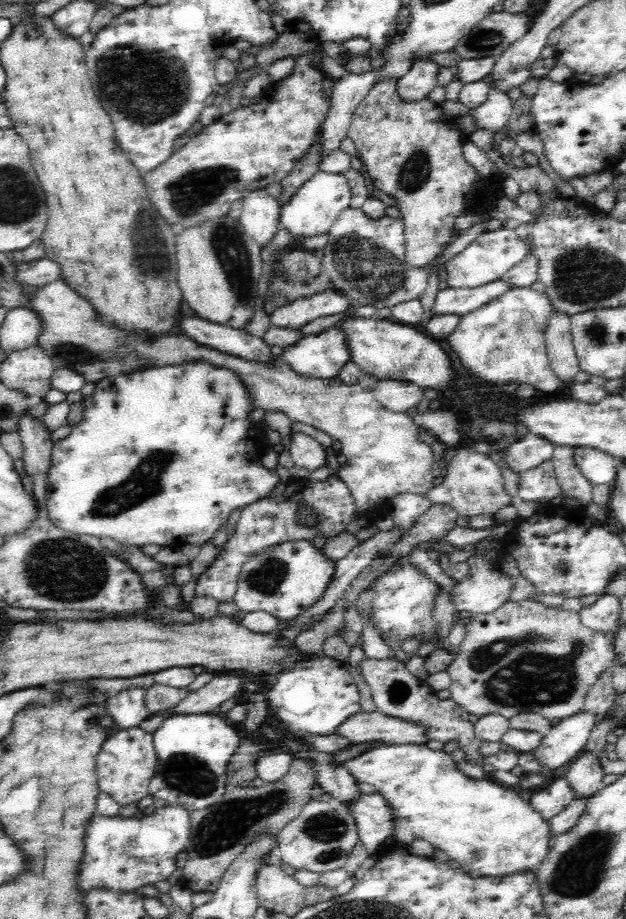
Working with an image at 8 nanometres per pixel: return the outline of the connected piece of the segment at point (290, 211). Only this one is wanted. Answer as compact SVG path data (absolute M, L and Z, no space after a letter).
M316 172L302 187L292 194L292 198L281 207L280 222L292 234L292 238L302 239L316 237L327 233L335 224L339 214L350 207L351 187L343 174Z

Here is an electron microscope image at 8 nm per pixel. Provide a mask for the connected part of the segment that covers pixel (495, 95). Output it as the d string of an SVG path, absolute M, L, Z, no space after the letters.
M491 88L485 102L470 110L470 114L477 130L490 130L495 134L508 125L513 114L513 103L505 91Z

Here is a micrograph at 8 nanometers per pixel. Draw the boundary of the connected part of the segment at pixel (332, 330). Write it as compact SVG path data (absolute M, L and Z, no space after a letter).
M333 325L283 347L280 356L290 369L304 377L329 379L336 377L351 360L351 351L346 331Z

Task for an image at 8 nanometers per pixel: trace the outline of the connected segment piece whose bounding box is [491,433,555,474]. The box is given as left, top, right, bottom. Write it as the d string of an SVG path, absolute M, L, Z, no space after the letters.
M524 434L513 444L503 449L492 449L491 452L505 450L505 460L510 470L524 472L551 459L555 444L536 434Z

